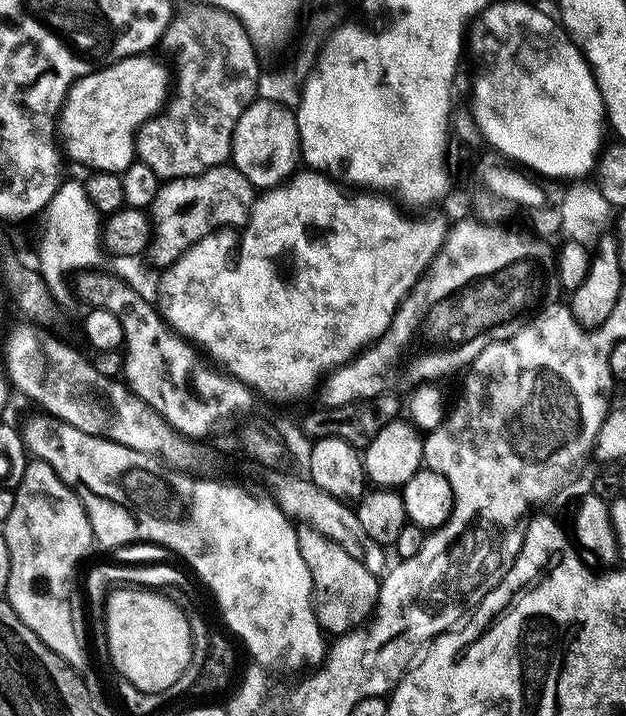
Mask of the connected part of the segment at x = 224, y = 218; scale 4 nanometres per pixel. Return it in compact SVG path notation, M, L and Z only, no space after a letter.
M231 164L212 167L200 175L185 176L182 179L165 181L159 185L158 194L148 207L150 217L150 237L146 259L157 268L168 268L185 252L190 245L196 244L209 232L219 228L240 228L248 222L251 212L252 187L240 170Z

